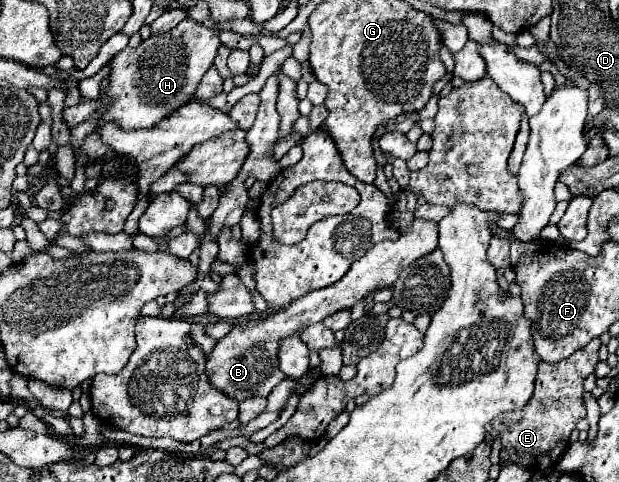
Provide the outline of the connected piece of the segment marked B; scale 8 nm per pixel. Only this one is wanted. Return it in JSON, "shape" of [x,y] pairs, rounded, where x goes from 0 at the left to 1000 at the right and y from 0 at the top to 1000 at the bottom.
{"shape":[[[670,452],[670,465],[664,465],[664,477],[658,485],[648,485],[648,494],[638,502],[622,498],[622,502],[606,506],[538,593],[528,593],[522,602],[506,602],[473,622],[464,639],[425,656],[425,664],[415,672],[402,672],[402,668],[396,668],[393,676],[380,672],[363,701],[351,705],[344,730],[334,739],[331,768],[334,768],[338,793],[351,809],[357,809],[363,822],[383,834],[409,826],[409,822],[435,822],[435,813],[454,788],[460,788],[460,776],[451,768],[451,705],[454,701],[486,693],[496,676],[519,668],[522,660],[548,643],[570,639],[583,618],[596,614],[603,602],[638,589],[651,556],[658,556],[664,544],[687,531],[690,523],[700,523],[703,515],[706,515],[706,465]]]}

